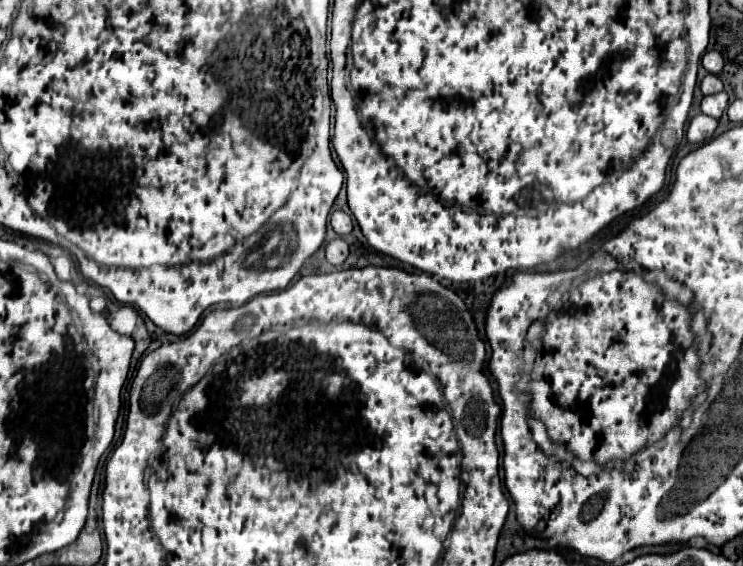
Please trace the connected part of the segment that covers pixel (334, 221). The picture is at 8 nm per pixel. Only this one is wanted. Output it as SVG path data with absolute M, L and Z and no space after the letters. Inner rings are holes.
M337 210L337 212L331 214L329 224L333 226L335 234L339 234L339 236L345 236L345 234L351 232L351 218L345 212L341 212L341 210Z

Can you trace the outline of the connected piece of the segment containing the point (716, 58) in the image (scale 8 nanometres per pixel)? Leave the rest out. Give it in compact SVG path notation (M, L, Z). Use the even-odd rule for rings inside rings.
M707 52L705 56L703 56L703 68L707 70L707 72L711 72L711 74L719 74L721 72L721 68L723 68L723 56L719 54L719 52Z

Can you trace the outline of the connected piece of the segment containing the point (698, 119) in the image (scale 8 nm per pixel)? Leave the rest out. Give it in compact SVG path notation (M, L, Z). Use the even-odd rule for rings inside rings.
M697 114L695 118L691 118L689 128L687 128L687 140L693 144L703 144L707 140L711 140L713 132L717 128L717 120L709 118L705 114Z

